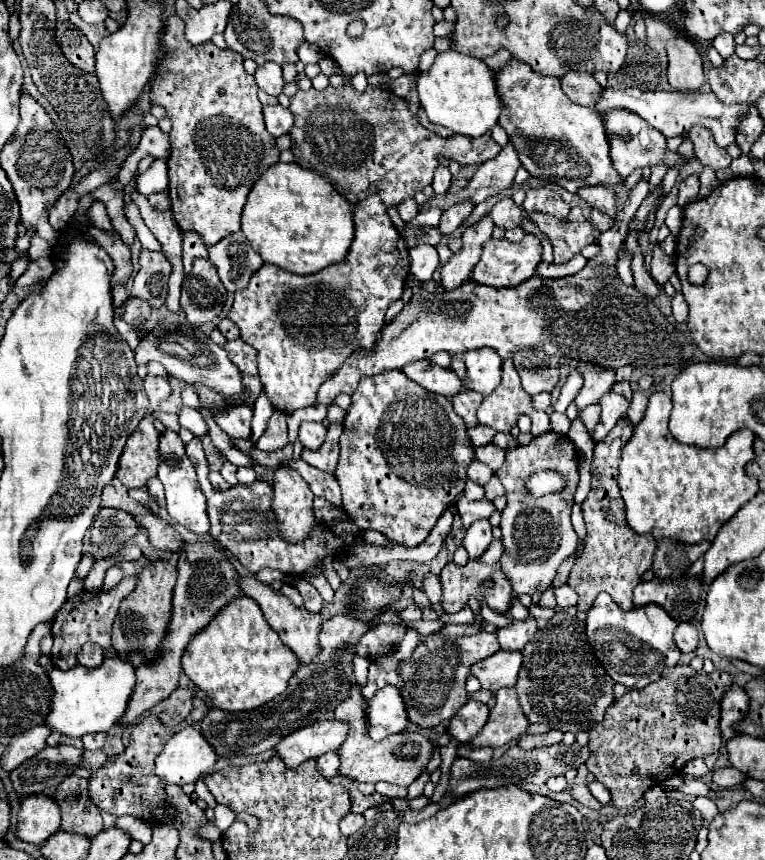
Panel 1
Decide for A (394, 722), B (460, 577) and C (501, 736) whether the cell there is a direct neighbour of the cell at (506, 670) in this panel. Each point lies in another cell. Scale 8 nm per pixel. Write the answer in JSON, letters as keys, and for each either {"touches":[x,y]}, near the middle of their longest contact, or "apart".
{"A":"apart","B":"apart","C":{"touches":[504,687]}}

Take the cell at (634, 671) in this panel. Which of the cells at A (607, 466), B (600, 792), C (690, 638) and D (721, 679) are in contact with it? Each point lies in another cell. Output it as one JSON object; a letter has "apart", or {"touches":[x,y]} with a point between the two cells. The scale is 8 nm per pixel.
{"A":{"touches":[612,599]},"B":"apart","C":{"touches":[674,640]},"D":{"touches":[653,681]}}

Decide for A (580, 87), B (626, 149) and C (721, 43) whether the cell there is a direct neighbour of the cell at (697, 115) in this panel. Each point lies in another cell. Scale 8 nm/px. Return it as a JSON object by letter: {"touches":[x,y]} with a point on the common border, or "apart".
{"A":{"touches":[597,99]},"B":{"touches":[640,117]},"C":"apart"}

